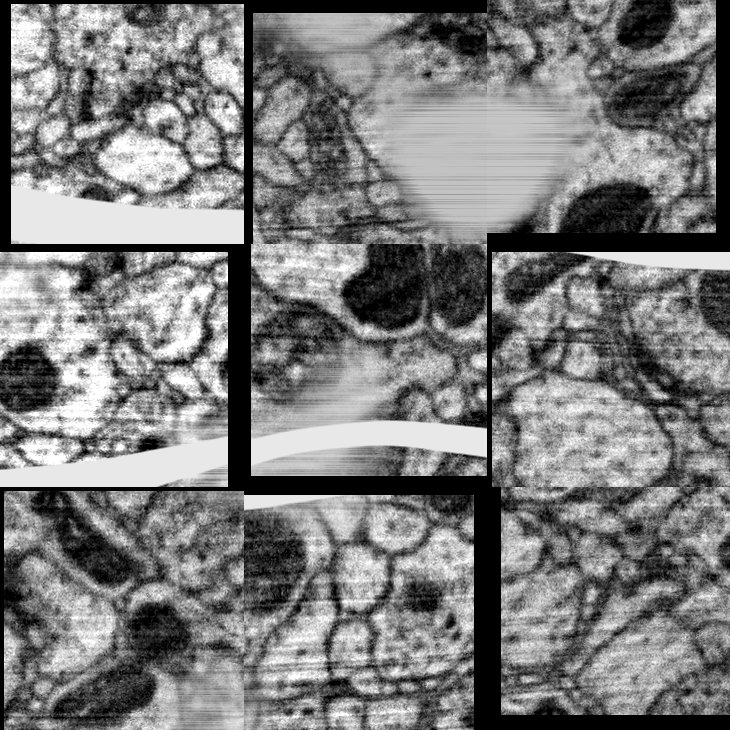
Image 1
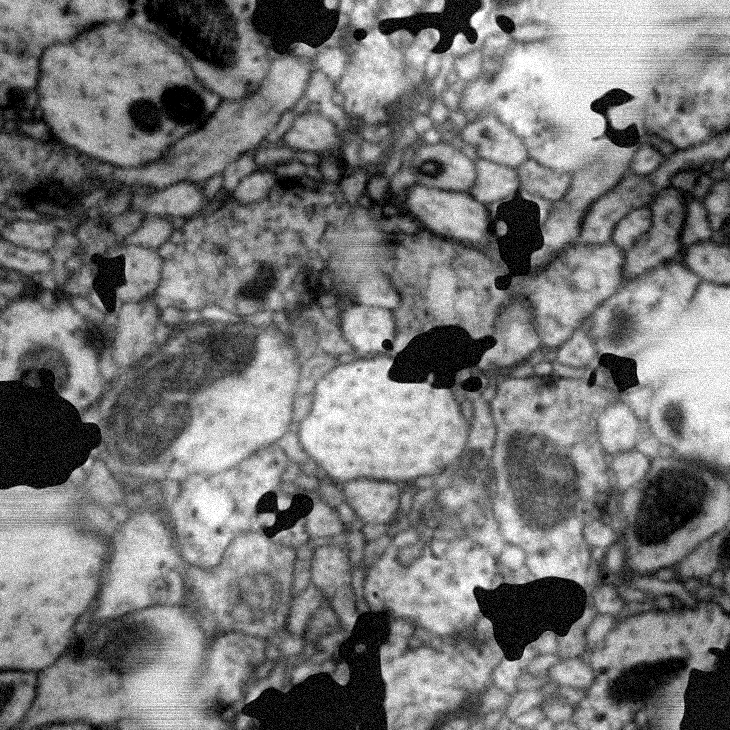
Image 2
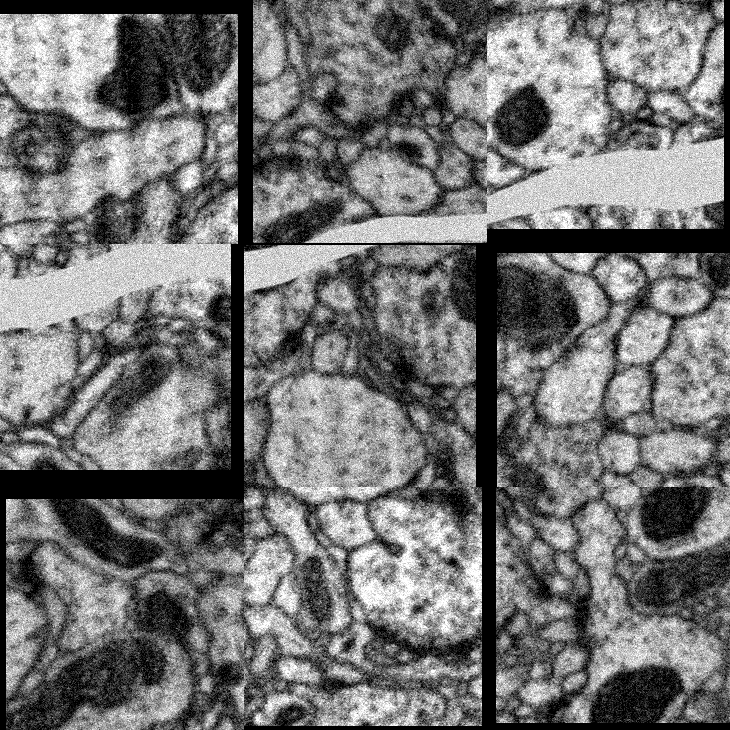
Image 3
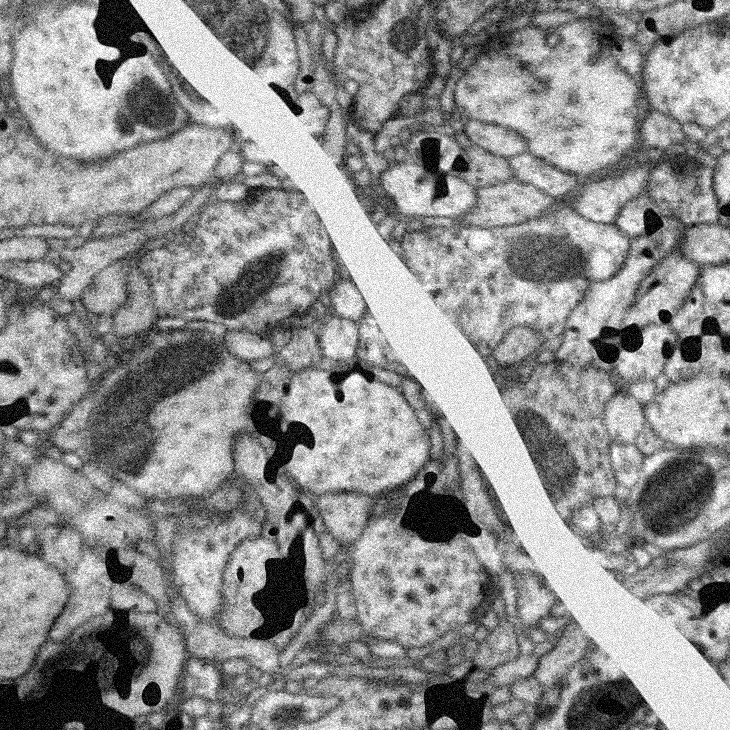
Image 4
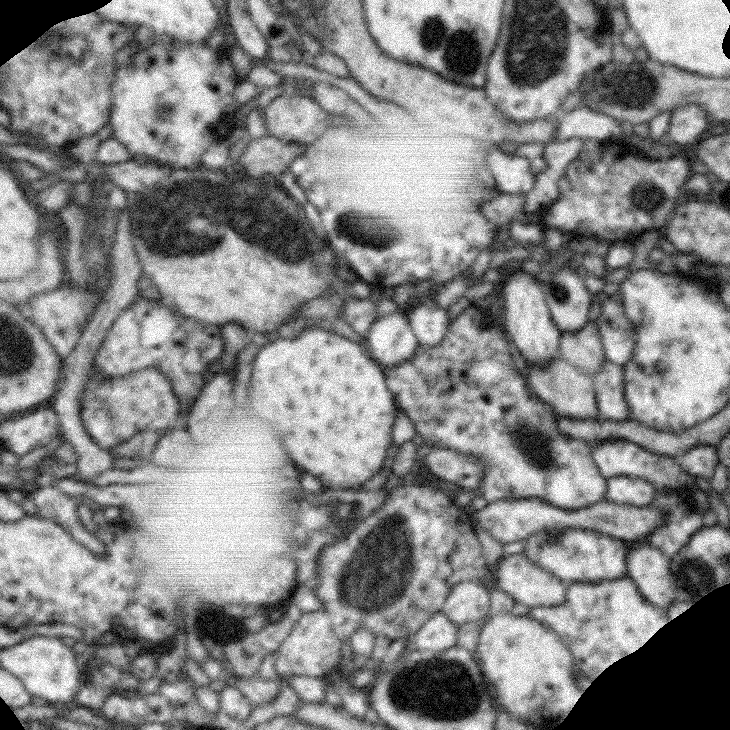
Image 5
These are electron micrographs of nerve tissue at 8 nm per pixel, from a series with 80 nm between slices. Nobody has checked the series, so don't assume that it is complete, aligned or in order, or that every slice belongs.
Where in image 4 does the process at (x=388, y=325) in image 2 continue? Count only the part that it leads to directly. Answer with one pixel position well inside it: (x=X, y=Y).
(x=339, y=338)

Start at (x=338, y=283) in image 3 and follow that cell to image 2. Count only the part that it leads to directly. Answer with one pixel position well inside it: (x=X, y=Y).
(x=374, y=289)

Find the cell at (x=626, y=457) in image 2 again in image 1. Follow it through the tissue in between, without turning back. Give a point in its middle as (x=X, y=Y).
(x=588, y=2)

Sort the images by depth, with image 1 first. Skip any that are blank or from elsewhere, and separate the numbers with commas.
1, 3, 4, 5, 2

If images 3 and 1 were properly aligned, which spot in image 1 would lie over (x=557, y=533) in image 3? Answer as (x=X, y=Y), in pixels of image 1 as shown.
(x=531, y=51)

